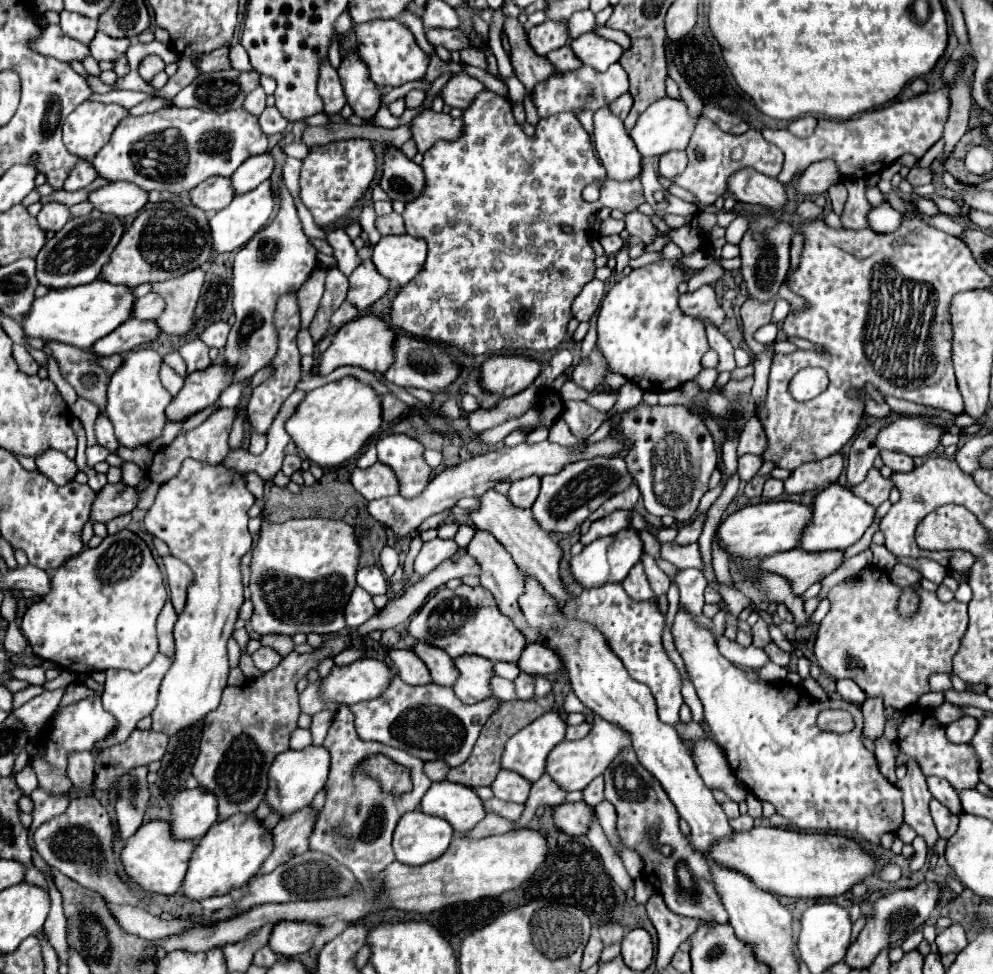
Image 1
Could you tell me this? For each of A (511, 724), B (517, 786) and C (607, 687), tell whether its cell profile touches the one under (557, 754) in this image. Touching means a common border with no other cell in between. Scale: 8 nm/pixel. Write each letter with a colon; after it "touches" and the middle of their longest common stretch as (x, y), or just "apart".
A: apart
B: apart
C: touches (617, 727)

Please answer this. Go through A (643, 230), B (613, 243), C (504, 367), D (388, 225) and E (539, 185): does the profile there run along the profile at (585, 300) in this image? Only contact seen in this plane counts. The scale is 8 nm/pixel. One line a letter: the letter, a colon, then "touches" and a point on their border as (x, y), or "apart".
A: apart
B: apart
C: apart
D: apart
E: touches (577, 296)

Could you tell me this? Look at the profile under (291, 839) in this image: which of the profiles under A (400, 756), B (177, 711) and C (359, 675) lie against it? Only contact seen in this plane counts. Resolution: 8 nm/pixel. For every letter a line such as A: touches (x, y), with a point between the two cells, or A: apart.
A: touches (311, 830)
B: apart
C: apart

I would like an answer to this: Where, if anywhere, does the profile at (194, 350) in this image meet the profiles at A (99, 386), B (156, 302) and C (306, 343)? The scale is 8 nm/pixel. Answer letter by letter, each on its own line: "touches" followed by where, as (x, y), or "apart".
A: apart
B: apart
C: apart

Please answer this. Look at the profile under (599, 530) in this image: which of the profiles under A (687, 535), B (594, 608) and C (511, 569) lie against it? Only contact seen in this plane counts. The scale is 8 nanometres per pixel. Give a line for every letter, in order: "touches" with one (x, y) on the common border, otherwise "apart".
A: apart
B: apart
C: apart

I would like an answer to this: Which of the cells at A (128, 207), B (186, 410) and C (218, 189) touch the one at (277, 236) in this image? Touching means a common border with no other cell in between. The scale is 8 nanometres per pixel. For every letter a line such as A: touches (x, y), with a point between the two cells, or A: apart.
A: apart
B: touches (228, 370)
C: apart

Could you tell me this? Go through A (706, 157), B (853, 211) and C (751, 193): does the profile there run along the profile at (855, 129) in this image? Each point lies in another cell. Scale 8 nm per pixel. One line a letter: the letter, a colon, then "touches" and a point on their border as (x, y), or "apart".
A: touches (777, 147)
B: touches (853, 178)
C: touches (780, 182)

